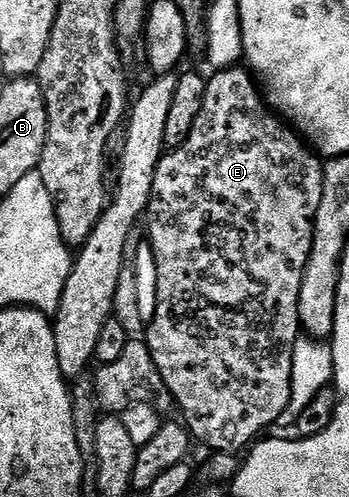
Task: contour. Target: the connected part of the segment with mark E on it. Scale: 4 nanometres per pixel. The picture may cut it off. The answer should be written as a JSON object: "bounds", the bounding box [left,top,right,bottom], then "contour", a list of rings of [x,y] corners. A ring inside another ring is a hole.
{"bounds":[146,65,324,453],"contour":[[[237,65],[217,70],[213,75],[216,76],[208,79],[202,113],[198,113],[198,121],[194,121],[190,137],[186,137],[181,147],[169,150],[154,173],[154,189],[152,200],[148,202],[146,224],[148,239],[152,242],[152,259],[156,262],[156,308],[150,311],[146,342],[154,357],[154,365],[158,365],[158,373],[162,373],[162,381],[166,381],[166,389],[170,389],[173,404],[178,411],[180,407],[184,414],[182,422],[193,440],[197,444],[205,443],[212,453],[240,453],[253,441],[259,440],[271,423],[279,424],[280,415],[290,401],[292,354],[296,340],[302,335],[298,293],[302,289],[306,261],[312,252],[318,205],[322,205],[324,163],[321,156],[287,122],[281,121],[269,110],[251,70]]]}

